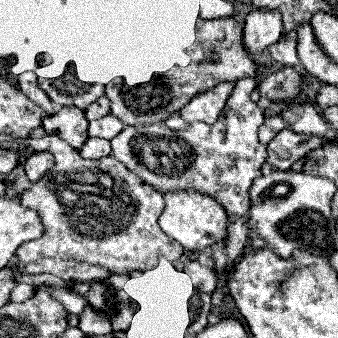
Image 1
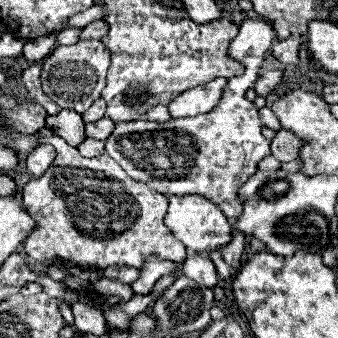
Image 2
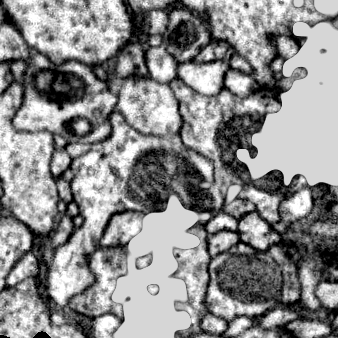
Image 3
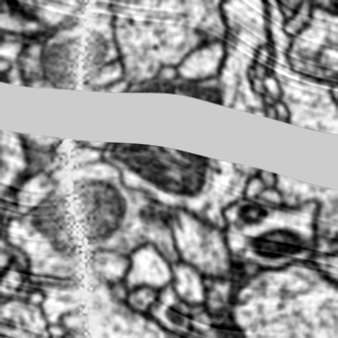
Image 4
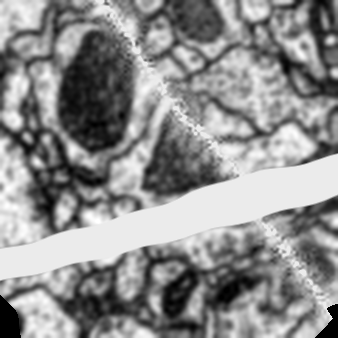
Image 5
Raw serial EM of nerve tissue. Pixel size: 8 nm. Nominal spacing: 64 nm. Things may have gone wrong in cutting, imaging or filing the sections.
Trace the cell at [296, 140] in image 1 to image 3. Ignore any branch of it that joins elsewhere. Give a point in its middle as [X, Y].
[60, 160]

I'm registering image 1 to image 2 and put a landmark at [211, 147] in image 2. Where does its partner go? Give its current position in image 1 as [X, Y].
[214, 155]

